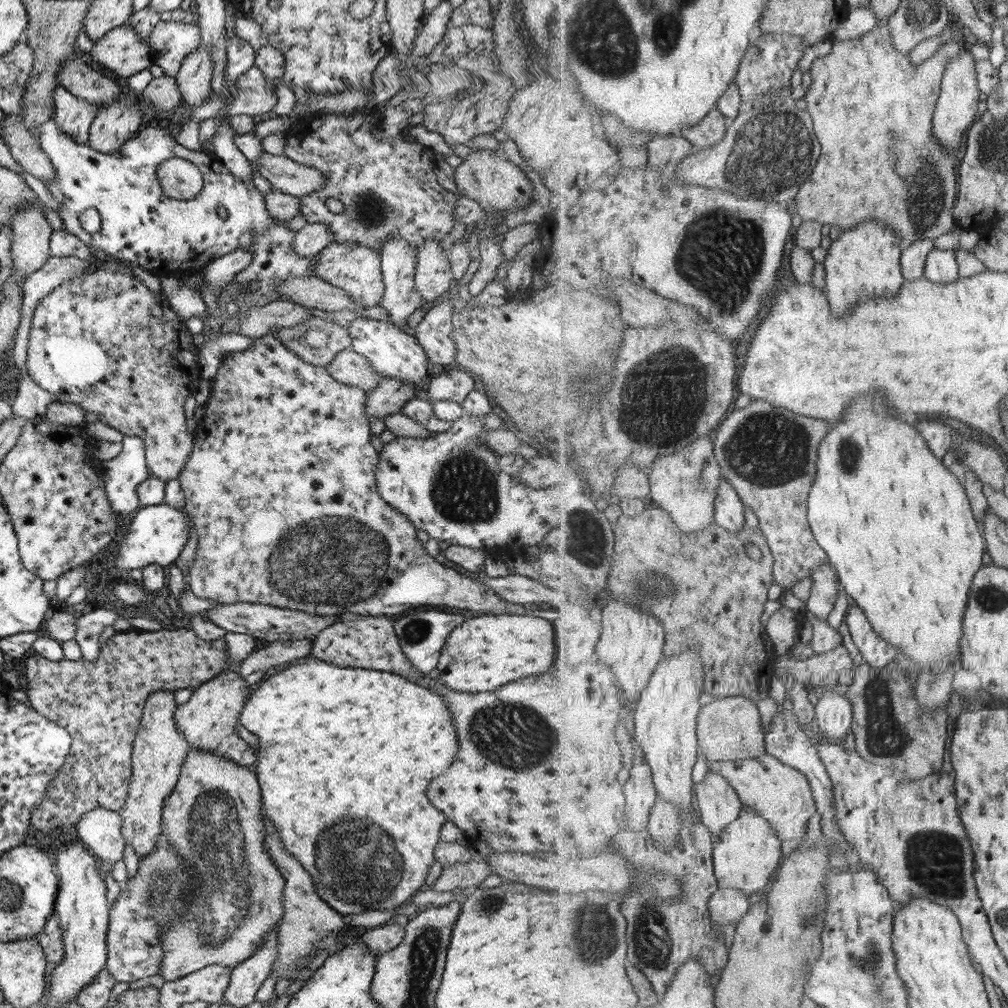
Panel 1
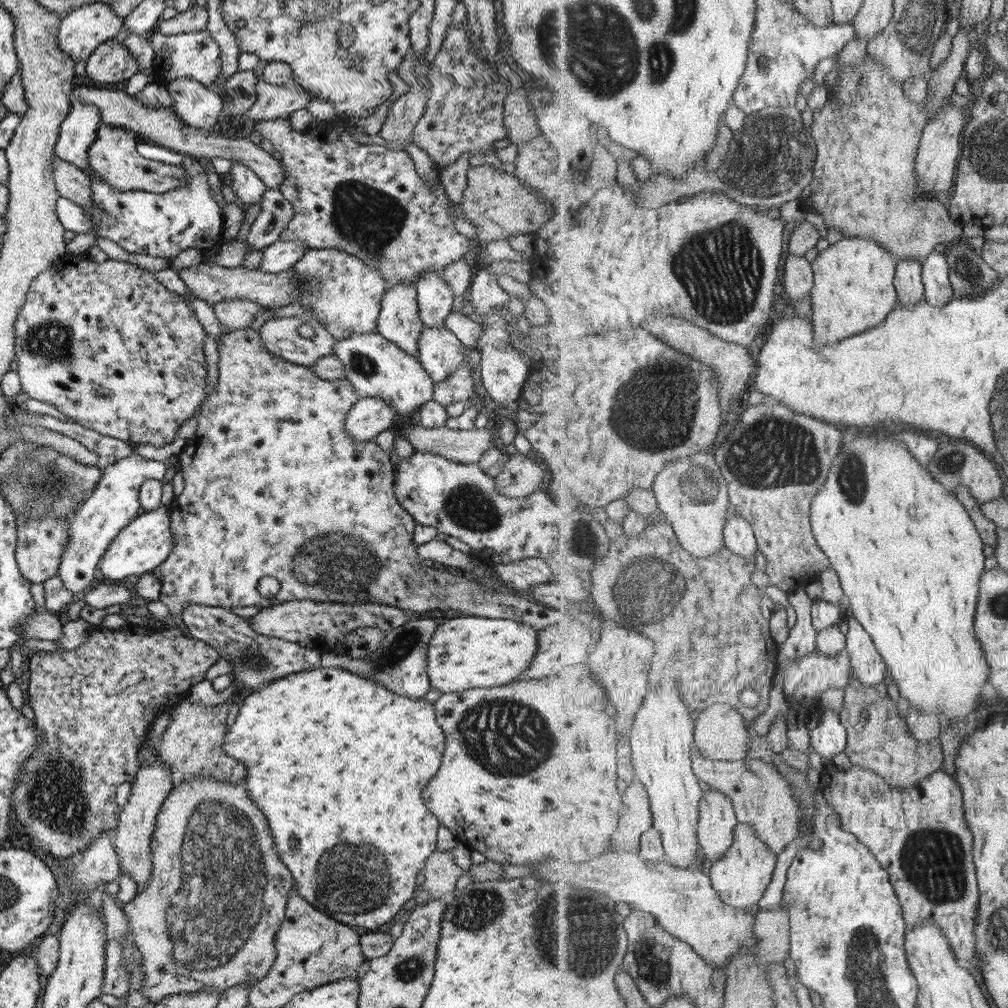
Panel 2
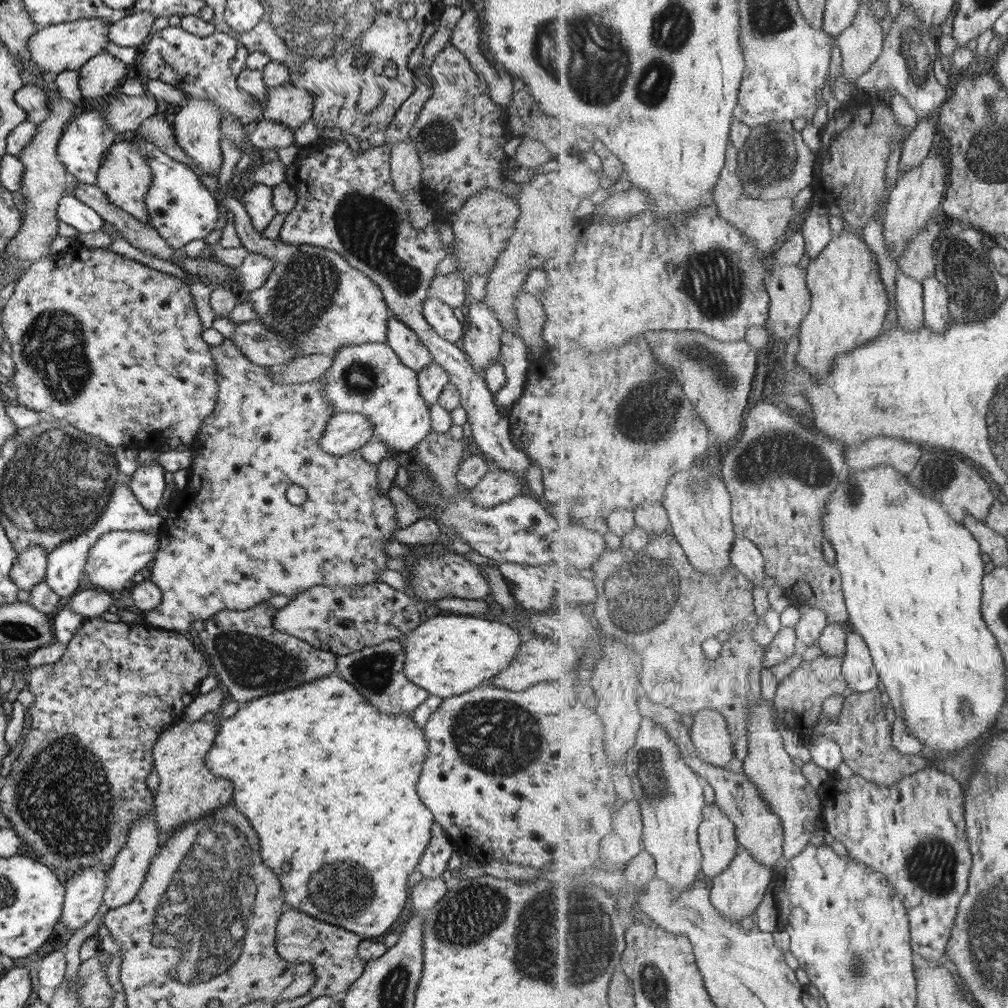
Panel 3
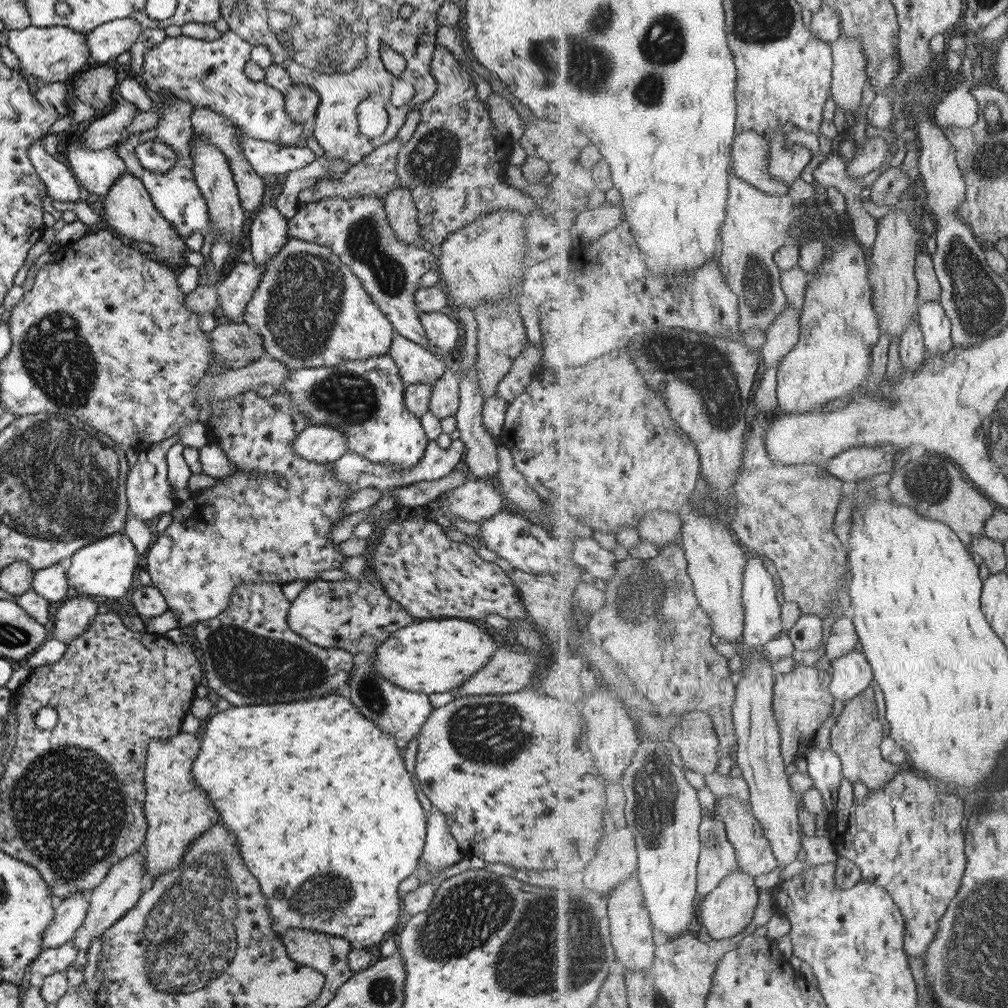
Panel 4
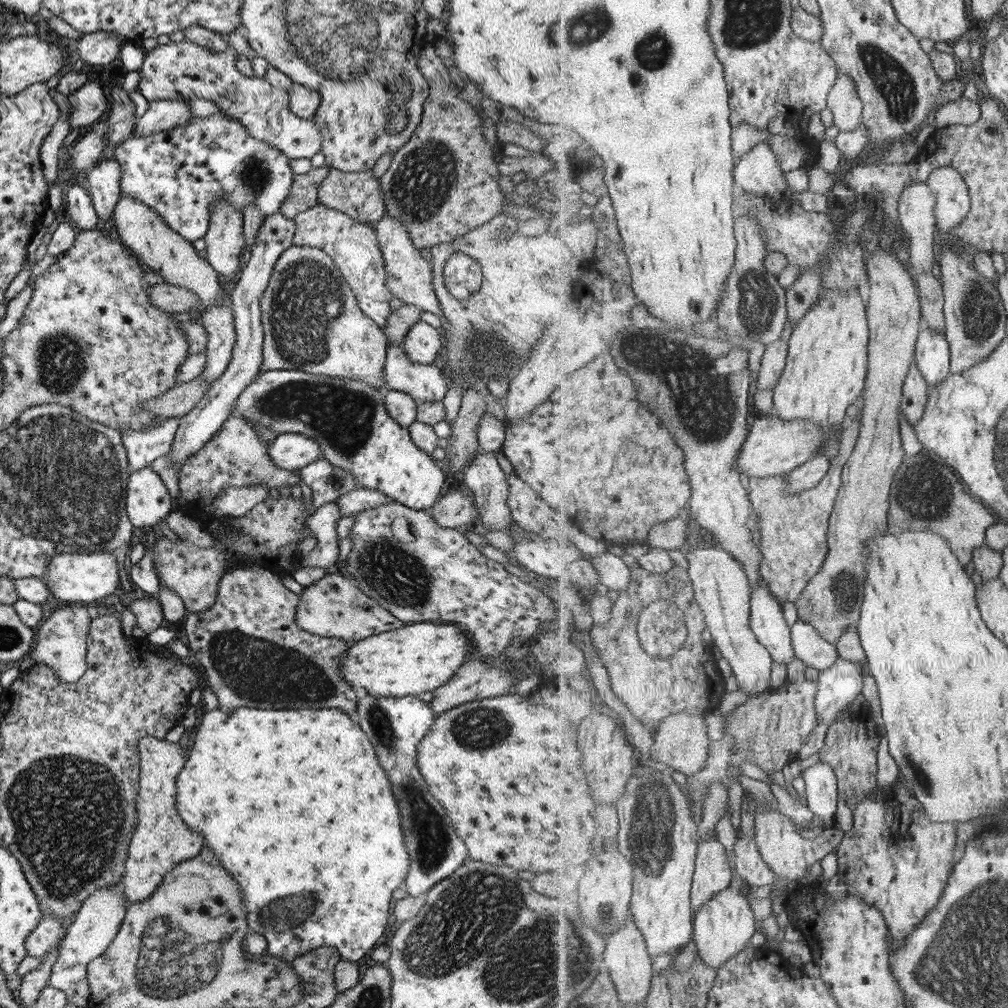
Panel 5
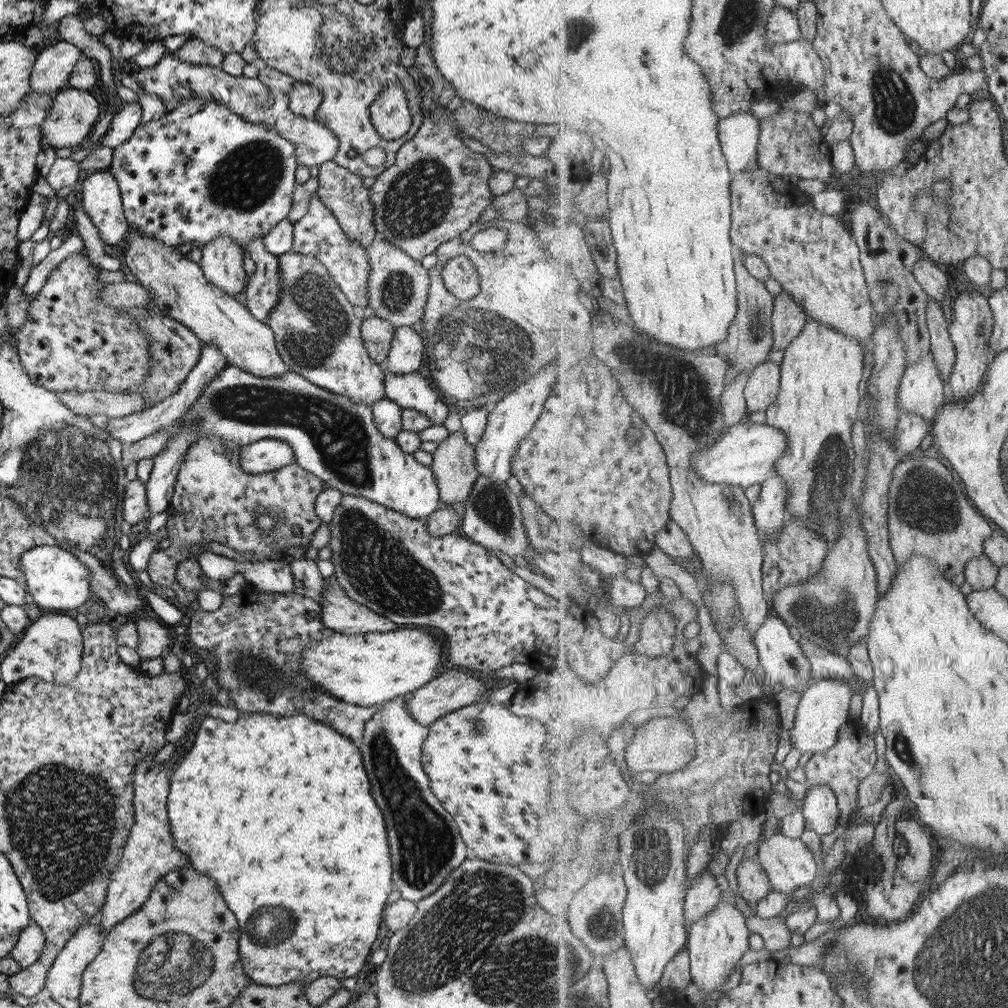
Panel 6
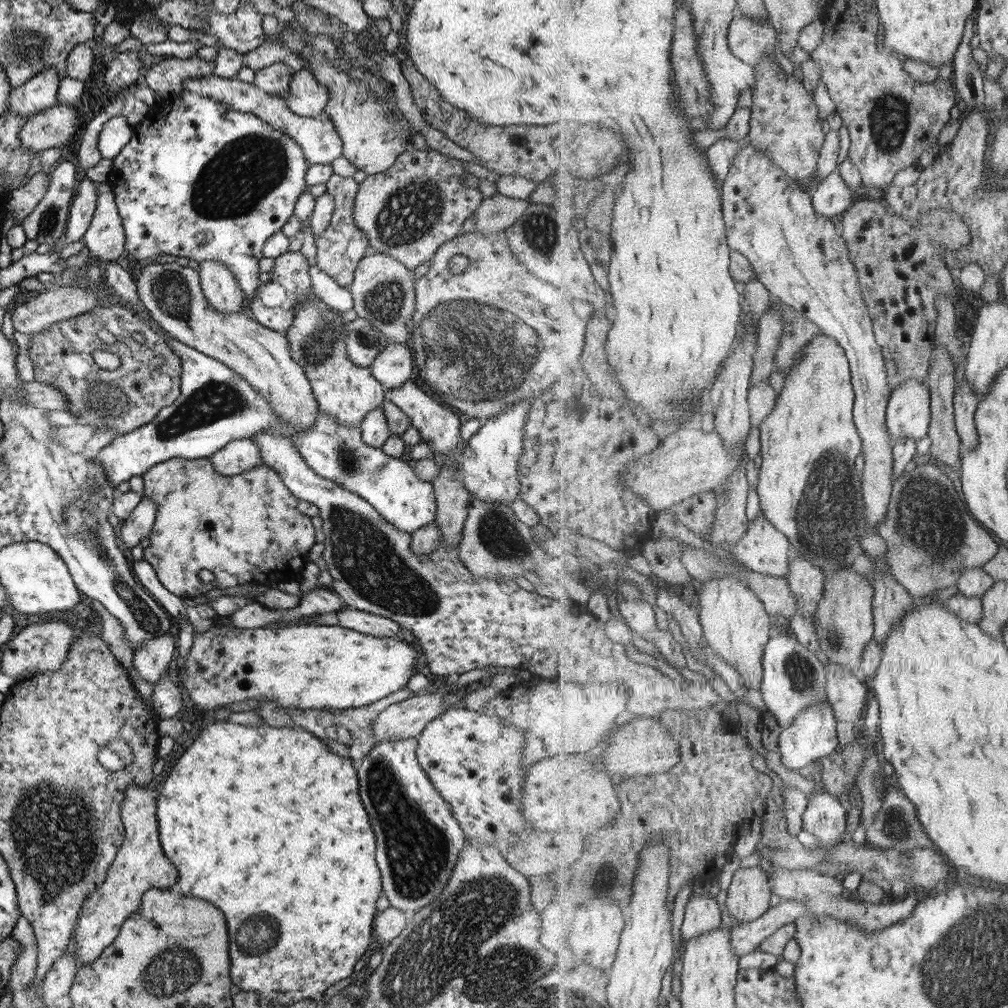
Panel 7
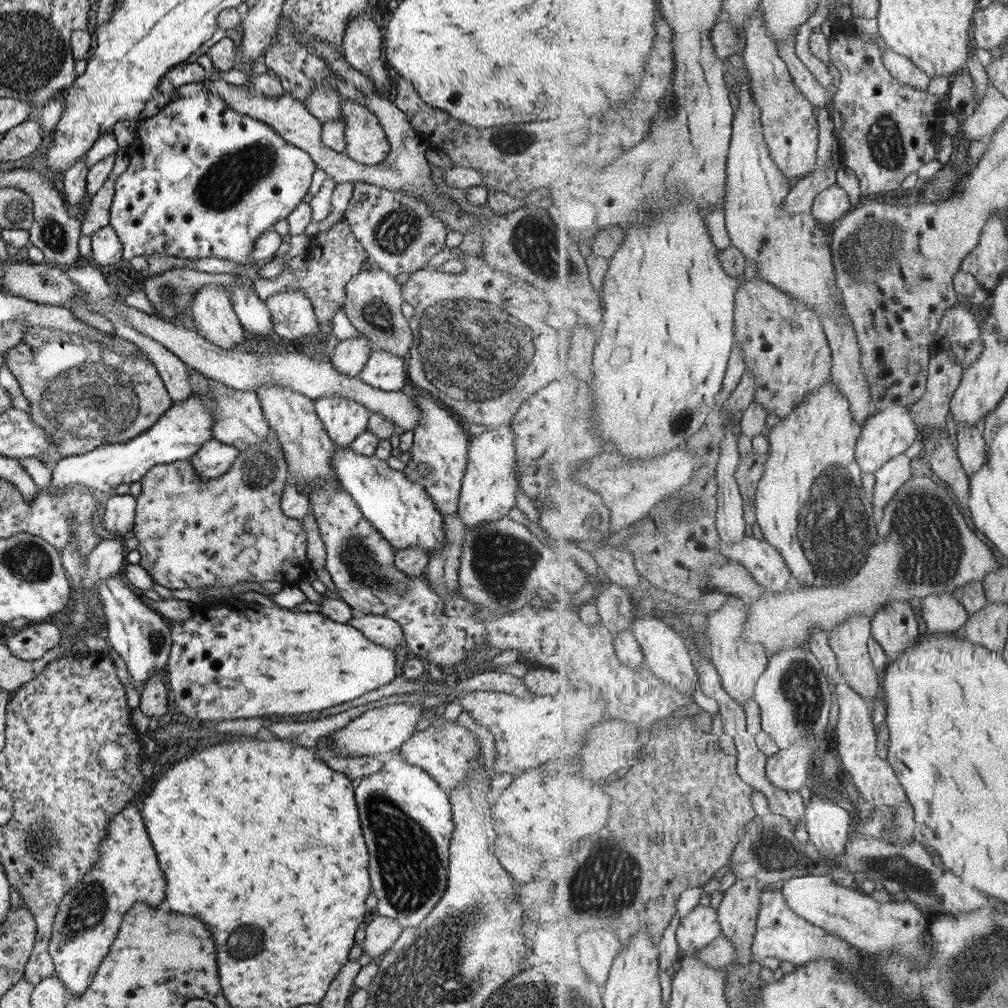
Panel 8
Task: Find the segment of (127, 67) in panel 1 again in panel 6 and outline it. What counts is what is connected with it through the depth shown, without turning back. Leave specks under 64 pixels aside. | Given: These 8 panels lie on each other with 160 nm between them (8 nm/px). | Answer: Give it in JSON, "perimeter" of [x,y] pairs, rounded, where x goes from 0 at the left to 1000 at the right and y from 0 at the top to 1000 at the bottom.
{"perimeter":[[[70,87],[57,90],[52,94],[49,111],[40,125],[43,146],[56,148],[75,145],[98,119],[96,113],[98,113],[98,103],[87,90]]]}

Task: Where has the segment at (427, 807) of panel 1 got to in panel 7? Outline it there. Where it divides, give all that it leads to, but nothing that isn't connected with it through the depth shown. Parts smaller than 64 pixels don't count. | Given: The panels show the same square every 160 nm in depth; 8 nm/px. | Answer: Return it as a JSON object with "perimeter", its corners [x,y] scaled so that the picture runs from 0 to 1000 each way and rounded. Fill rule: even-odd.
{"perimeter":[[[227,716],[205,718],[188,744],[178,750],[154,792],[154,812],[156,813],[158,837],[163,848],[176,862],[178,885],[185,890],[199,890],[207,894],[221,906],[226,925],[225,946],[228,952],[227,966],[230,976],[238,982],[255,984],[260,991],[270,995],[288,997],[309,991],[318,994],[321,982],[350,964],[352,954],[361,946],[368,933],[369,914],[374,906],[372,895],[378,889],[377,865],[372,855],[372,829],[368,816],[356,794],[353,759],[345,752],[329,747],[316,732],[299,722],[276,722],[257,718],[239,720]],[[259,911],[271,911],[277,917],[277,927],[259,917]]]}

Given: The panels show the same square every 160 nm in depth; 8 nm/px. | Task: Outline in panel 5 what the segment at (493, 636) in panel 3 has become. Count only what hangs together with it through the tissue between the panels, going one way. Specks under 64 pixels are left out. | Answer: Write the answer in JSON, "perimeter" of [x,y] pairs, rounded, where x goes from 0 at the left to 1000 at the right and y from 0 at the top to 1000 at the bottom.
{"perimeter":[[[400,619],[398,623],[366,630],[345,640],[336,654],[336,671],[347,682],[360,683],[368,690],[415,690],[430,687],[447,674],[461,658],[465,637],[450,619]]]}

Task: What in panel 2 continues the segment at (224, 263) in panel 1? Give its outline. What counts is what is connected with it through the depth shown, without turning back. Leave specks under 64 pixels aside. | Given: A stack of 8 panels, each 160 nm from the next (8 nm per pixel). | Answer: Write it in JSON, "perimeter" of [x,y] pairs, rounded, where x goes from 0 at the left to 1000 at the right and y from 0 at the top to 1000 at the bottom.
{"perimeter":[[[264,188],[261,194],[259,194],[259,200],[257,200],[257,213],[251,218],[251,222],[247,224],[247,230],[241,238],[243,243],[252,249],[263,247],[267,242],[276,238],[277,232],[283,227],[290,215],[290,204],[279,193],[279,190],[276,188]]]}

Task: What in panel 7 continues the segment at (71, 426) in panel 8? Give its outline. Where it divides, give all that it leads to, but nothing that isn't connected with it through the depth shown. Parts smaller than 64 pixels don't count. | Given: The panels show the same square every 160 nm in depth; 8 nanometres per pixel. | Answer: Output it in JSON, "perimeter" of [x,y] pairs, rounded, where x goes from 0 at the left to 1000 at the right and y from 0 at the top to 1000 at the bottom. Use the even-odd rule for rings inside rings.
{"perimeter":[[[118,300],[111,301],[107,304],[96,304],[92,308],[89,308],[86,311],[82,311],[80,313],[76,313],[76,314],[72,314],[70,316],[66,316],[64,318],[60,318],[59,320],[54,320],[53,322],[49,322],[49,324],[41,327],[41,329],[37,329],[33,331],[31,339],[29,341],[29,355],[33,361],[33,369],[35,371],[34,377],[45,378],[50,382],[55,382],[62,390],[64,391],[65,397],[65,408],[68,408],[70,412],[77,416],[76,421],[80,420],[88,420],[90,422],[106,422],[113,427],[113,430],[118,432],[130,429],[133,425],[138,425],[141,421],[145,419],[149,419],[149,417],[164,403],[168,403],[179,390],[179,365],[180,358],[178,353],[176,353],[170,344],[167,344],[167,341],[160,337],[160,333],[156,335],[156,331],[142,319],[142,315],[138,315],[138,313],[132,308],[126,306],[126,304],[121,303]],[[132,329],[138,330],[142,336],[142,339],[139,341],[136,340],[130,334]],[[92,347],[104,347],[104,349],[111,349],[115,351],[119,357],[118,364],[108,369],[104,366],[98,366],[91,359],[90,349]]]}

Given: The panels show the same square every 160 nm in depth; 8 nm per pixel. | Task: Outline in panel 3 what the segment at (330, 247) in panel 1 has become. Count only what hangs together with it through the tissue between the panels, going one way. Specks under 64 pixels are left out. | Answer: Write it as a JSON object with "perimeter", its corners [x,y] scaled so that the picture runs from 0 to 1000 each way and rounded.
{"perimeter":[[[153,112],[148,117],[145,117],[135,126],[134,131],[139,135],[144,136],[143,145],[167,151],[167,154],[174,159],[179,159],[184,165],[187,165],[197,177],[199,184],[209,191],[209,195],[214,201],[219,201],[225,207],[228,218],[235,230],[235,234],[239,239],[239,245],[245,248],[245,251],[252,251],[255,253],[263,254],[267,260],[271,260],[271,267],[265,278],[253,288],[246,290],[243,296],[247,298],[251,308],[257,313],[257,319],[261,323],[265,323],[265,327],[277,331],[281,337],[287,337],[292,343],[294,351],[297,353],[308,351],[319,351],[330,354],[335,345],[342,342],[362,341],[362,340],[382,340],[382,333],[384,331],[384,314],[385,306],[380,298],[377,286],[356,268],[348,266],[346,262],[339,256],[338,253],[320,246],[311,245],[308,243],[291,243],[279,240],[276,235],[274,236],[261,236],[256,230],[251,228],[247,214],[245,214],[241,203],[237,198],[234,198],[230,191],[225,191],[223,194],[215,192],[217,185],[215,185],[216,176],[211,172],[202,172],[187,156],[180,147],[176,145],[173,139],[173,129],[167,123],[162,115]]]}

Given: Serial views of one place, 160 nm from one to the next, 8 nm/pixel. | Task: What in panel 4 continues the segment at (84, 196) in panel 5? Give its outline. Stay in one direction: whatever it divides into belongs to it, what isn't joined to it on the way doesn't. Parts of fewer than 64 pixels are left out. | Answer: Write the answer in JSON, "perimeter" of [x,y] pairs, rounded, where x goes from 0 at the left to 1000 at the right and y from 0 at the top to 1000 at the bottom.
{"perimeter":[[[44,135],[35,138],[26,149],[39,180],[45,184],[47,194],[57,200],[78,199],[78,183],[64,165],[62,157],[53,157],[43,148]]]}

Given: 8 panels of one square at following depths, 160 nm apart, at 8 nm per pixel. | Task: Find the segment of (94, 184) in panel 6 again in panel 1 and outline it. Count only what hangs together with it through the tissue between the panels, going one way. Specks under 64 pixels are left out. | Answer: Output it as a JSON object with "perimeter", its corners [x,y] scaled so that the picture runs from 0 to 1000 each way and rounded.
{"perimeter":[[[61,84],[53,88],[52,102],[57,125],[65,131],[74,142],[85,142],[87,127],[94,115],[96,105],[72,95]]]}

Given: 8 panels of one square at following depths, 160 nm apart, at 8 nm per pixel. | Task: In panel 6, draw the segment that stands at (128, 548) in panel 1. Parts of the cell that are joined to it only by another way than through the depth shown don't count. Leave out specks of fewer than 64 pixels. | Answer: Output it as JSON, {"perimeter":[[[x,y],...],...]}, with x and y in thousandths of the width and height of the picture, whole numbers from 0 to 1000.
{"perimeter":[[[35,542],[18,552],[18,563],[22,565],[22,574],[29,594],[39,603],[48,606],[81,605],[91,597],[89,587],[89,567],[68,547],[55,542]]]}

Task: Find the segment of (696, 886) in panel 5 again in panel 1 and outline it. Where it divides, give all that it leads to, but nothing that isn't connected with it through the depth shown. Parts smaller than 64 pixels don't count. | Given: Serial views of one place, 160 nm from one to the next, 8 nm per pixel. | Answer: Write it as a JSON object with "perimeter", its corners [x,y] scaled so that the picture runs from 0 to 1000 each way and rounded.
{"perimeter":[[[702,765],[699,772],[694,777],[689,778],[689,785],[695,813],[704,821],[710,839],[711,836],[714,836],[718,821],[733,812],[738,800],[730,782],[727,782],[722,772],[715,767]]]}

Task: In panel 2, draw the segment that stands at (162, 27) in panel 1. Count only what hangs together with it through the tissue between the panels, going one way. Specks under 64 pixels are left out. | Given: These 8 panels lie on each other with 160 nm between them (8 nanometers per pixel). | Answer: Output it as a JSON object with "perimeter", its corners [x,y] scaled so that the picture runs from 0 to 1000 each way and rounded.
{"perimeter":[[[152,30],[147,39],[153,52],[151,69],[157,76],[165,78],[166,82],[175,77],[188,76],[209,87],[217,75],[217,49],[215,43],[204,30],[171,35]]]}

